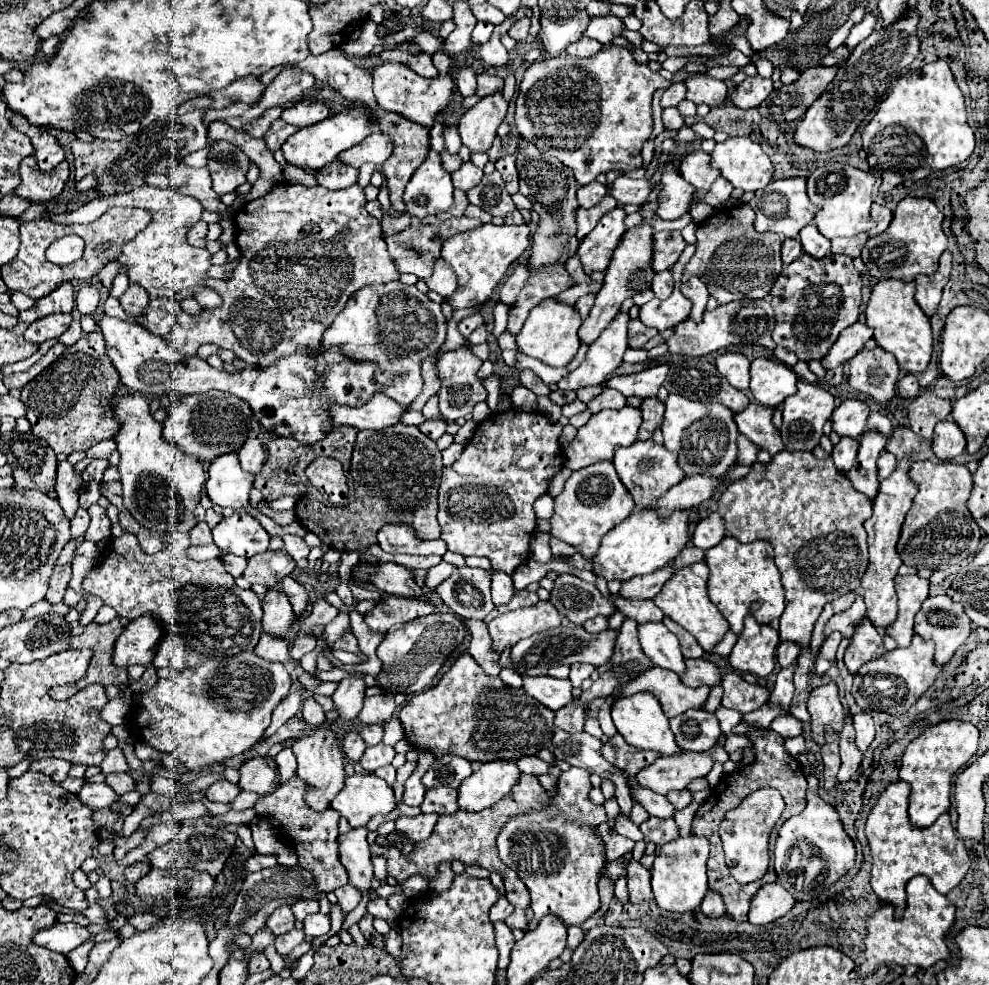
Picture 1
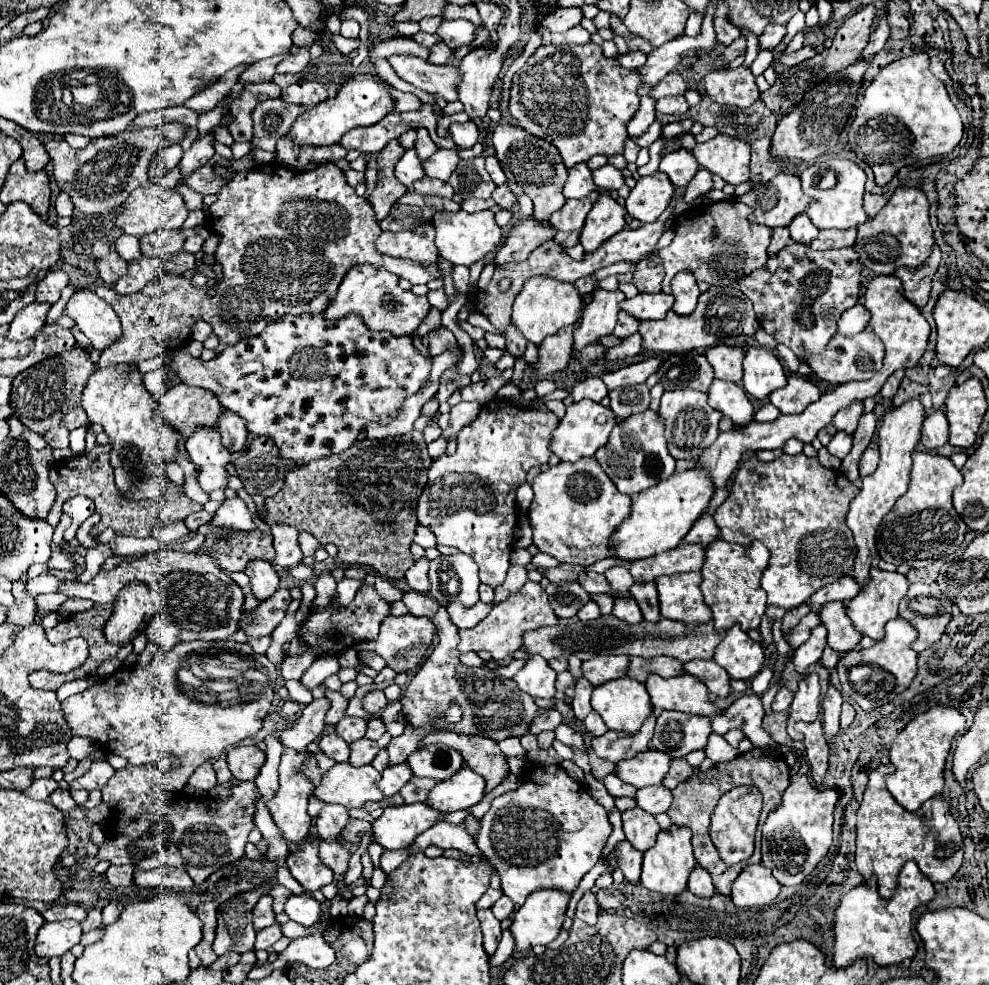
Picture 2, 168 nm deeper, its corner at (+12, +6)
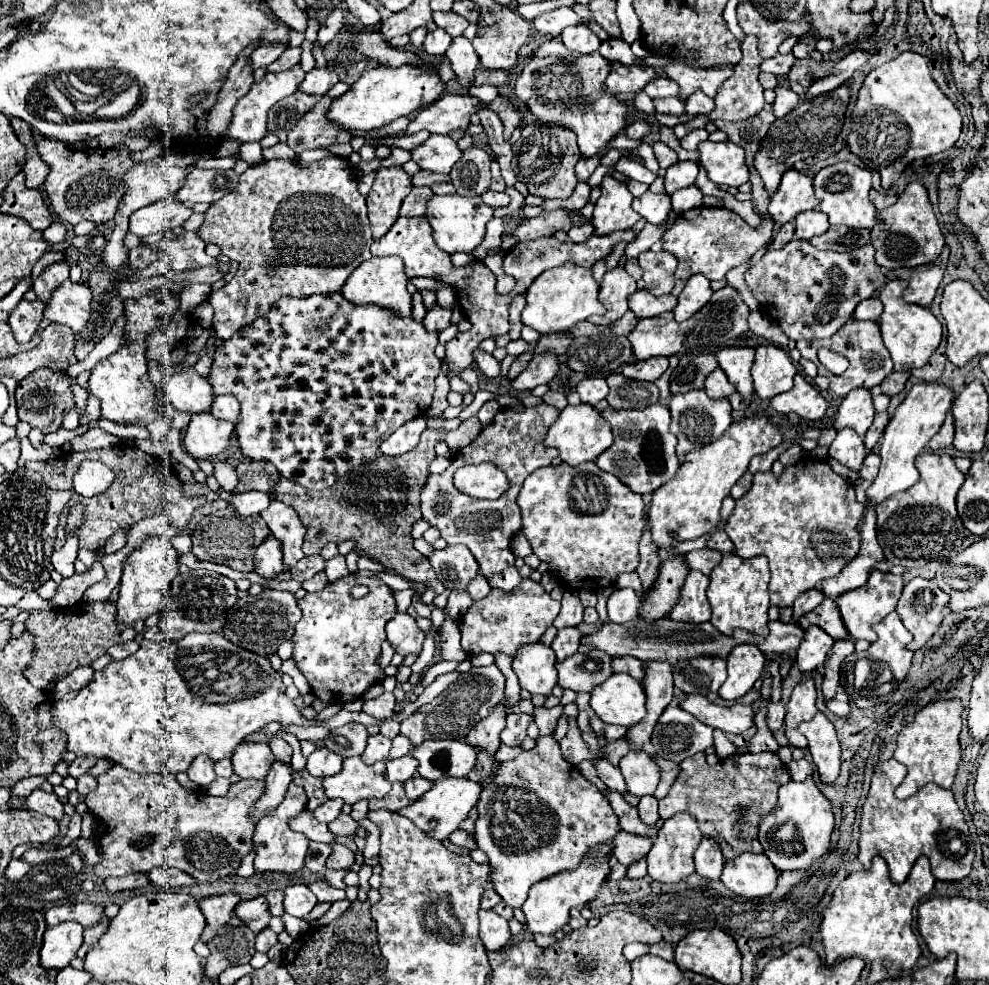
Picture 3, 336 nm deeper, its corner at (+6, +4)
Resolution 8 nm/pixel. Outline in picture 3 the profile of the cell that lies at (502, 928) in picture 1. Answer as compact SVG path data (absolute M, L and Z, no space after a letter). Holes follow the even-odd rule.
M479 911L479 937L487 951L499 951L511 941L511 933L507 927L507 921L499 917L495 911Z

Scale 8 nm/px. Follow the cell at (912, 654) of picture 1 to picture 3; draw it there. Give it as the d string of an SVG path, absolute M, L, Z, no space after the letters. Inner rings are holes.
M895 611L887 615L879 625L875 625L875 633L879 635L879 639L869 647L877 647L877 651L869 659L909 659L911 667L913 653L907 649L911 633L905 629Z

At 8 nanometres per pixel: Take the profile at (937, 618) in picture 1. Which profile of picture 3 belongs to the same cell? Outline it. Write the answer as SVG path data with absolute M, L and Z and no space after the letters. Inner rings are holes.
M915 577L913 581L905 583L895 611L899 613L907 631L913 635L913 641L907 647L917 651L941 625L947 611L947 595L933 579Z

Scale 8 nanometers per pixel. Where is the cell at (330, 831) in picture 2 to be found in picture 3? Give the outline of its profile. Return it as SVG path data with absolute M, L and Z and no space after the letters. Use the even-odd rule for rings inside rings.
M327 799L323 805L319 805L313 815L323 821L323 823L329 823L333 819L337 819L337 815L341 813L341 807L343 807L343 801L341 799Z

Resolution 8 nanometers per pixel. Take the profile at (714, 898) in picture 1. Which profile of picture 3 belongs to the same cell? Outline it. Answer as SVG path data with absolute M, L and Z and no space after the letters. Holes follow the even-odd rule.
M703 835L701 841L699 841L699 847L695 851L695 867L697 867L697 873L705 879L717 879L723 871L723 855L721 855L721 847L719 843L709 837L709 835Z

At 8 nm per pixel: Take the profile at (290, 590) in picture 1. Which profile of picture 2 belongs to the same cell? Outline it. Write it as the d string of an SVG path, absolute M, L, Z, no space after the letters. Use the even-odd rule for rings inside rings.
M285 587L277 589L275 595L269 601L259 603L259 607L251 615L249 613L241 615L241 631L245 631L251 637L269 635L285 617L289 603L291 603L289 589Z

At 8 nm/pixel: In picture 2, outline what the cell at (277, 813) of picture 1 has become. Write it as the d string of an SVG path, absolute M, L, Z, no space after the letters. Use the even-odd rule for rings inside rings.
M315 829L309 831L309 835L297 843L289 843L289 857L287 857L287 867L291 875L309 891L317 891L319 887L331 883L335 879L333 871L321 863L319 859L319 845L321 841L317 839Z

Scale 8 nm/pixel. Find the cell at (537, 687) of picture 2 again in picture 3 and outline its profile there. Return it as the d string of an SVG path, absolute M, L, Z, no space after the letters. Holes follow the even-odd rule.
M543 643L521 645L513 657L511 667L519 677L521 689L527 689L529 693L549 695L557 685L555 653L549 645Z

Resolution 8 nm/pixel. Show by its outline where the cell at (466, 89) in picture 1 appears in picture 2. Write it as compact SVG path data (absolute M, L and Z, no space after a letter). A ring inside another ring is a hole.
M439 43L439 45L431 47L429 63L433 63L433 65L447 65L451 57L453 57L453 51L445 43Z

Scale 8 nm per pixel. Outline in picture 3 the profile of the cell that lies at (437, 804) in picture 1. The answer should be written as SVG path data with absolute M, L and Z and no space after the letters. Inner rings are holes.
M413 775L411 779L405 781L405 793L407 793L407 797L409 797L411 801L419 799L419 797L421 797L423 793L427 793L431 787L433 787L433 781L423 779L421 775Z

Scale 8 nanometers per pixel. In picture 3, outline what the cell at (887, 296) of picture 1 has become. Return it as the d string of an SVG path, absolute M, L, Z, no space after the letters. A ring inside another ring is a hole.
M891 279L879 291L879 299L885 305L885 309L879 317L879 325L881 325L881 333L883 333L883 343L893 357L895 371L911 371L911 369L923 367L929 361L929 357L933 355L933 351L939 347L941 337L943 337L943 327L941 327L939 319L927 307L911 305L903 299L905 287L907 287L907 283L903 283L901 279Z

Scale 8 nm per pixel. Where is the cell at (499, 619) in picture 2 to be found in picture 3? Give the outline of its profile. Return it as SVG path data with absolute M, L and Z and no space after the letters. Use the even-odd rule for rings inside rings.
M523 579L511 593L491 589L487 599L475 601L467 615L459 619L461 647L467 655L497 651L515 655L515 647L519 647L519 643L535 643L541 639L545 629L553 625L559 607L561 603L551 599L549 593L545 593L543 587L531 579Z

